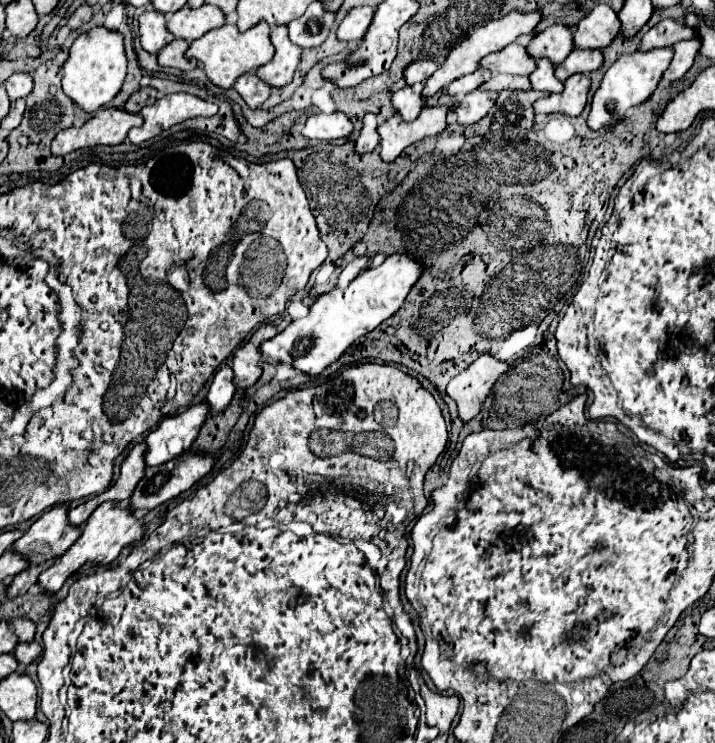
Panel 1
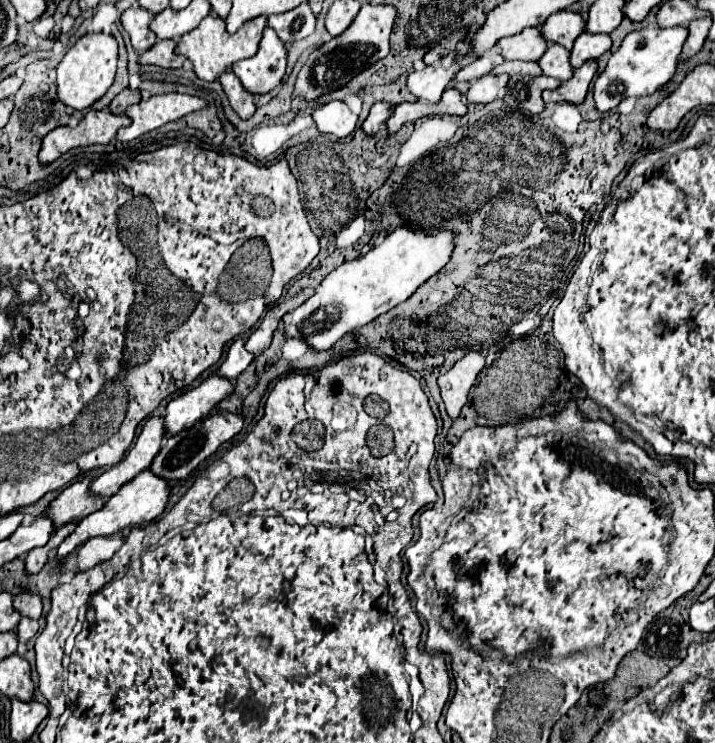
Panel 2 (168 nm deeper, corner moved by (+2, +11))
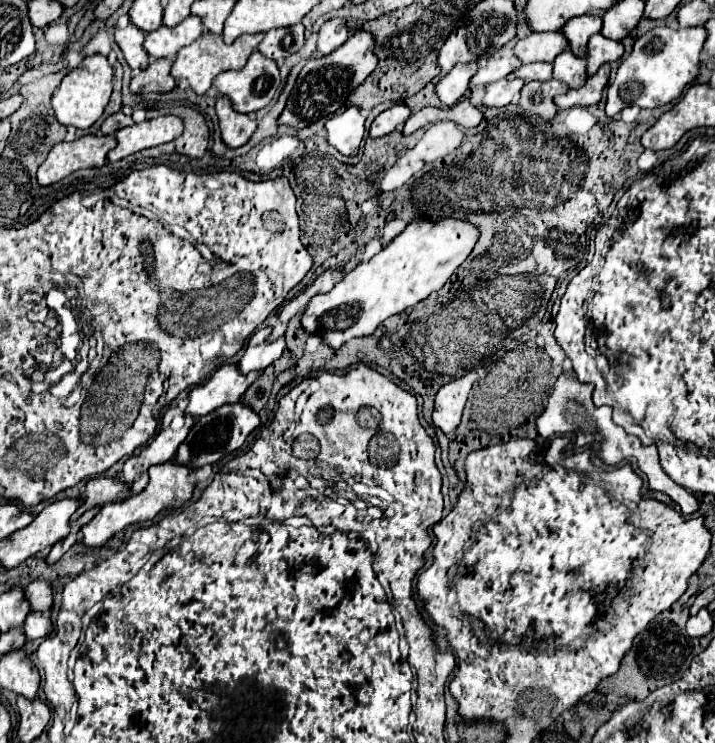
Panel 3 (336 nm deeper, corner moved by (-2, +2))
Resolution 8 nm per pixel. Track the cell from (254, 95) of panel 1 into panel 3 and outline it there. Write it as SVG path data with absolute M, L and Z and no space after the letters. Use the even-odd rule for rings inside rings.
M227 96L217 98L215 110L217 110L217 116L219 116L221 136L223 136L225 144L229 144L231 148L245 144L257 128L257 122L249 114L237 112Z

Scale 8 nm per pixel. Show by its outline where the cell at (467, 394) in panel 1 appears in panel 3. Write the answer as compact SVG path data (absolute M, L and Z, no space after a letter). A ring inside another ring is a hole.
M469 372L463 378L457 378L443 388L439 388L435 396L435 410L433 410L433 424L441 428L445 434L453 432L459 422L467 402L467 396L477 380L477 372Z

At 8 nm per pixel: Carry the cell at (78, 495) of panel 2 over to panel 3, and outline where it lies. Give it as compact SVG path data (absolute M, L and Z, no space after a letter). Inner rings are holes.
M91 478L85 486L85 492L81 494L81 504L71 522L75 522L83 512L87 512L89 508L95 506L105 506L109 502L117 502L117 500L125 500L129 496L129 488L113 478Z

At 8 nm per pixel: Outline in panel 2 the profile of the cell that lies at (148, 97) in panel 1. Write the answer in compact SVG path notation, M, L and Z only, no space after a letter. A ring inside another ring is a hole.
M123 89L111 103L109 103L109 111L111 113L115 113L115 115L121 115L121 113L125 113L125 109L129 107L129 105L133 105L133 103L139 103L139 99L141 99L141 95L139 95L139 91L131 91L131 89Z

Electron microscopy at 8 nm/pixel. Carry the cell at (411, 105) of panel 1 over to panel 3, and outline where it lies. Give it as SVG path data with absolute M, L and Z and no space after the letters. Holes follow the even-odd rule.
M467 62L467 64L457 64L451 68L451 72L447 76L443 76L437 84L435 84L435 94L437 98L447 104L453 106L469 88L469 80L471 76L477 72L477 64L475 62Z

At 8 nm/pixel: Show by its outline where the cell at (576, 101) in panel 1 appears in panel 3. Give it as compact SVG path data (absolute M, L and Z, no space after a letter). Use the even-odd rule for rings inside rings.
M603 64L597 74L589 76L587 82L577 88L577 90L569 90L567 94L563 96L557 96L555 98L555 104L557 108L561 110L567 110L567 108L573 108L573 106L593 106L601 100L601 90L605 88L605 84L609 82L609 64Z

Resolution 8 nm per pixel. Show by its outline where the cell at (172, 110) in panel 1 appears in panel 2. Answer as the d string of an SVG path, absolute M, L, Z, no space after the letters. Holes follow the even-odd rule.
M167 93L167 95L155 95L149 99L143 99L141 103L127 107L125 115L131 119L131 125L119 129L115 139L121 143L133 141L165 123L177 121L205 105L207 103L203 99L191 97L191 95L181 95L181 93Z

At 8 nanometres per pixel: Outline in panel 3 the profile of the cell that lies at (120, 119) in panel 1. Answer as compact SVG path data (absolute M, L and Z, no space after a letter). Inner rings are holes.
M85 134L73 142L59 142L49 152L47 160L37 170L37 182L41 186L51 186L79 168L103 166L107 152L117 146L117 138Z

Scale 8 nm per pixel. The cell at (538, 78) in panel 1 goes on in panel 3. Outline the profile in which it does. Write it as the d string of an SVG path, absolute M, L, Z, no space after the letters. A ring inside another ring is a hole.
M569 50L561 52L553 62L553 78L565 82L569 88L581 88L587 80L585 60L573 56Z

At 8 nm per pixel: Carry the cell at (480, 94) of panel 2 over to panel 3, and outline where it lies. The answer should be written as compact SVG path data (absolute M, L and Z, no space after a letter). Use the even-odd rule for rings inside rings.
M499 80L489 84L483 96L483 106L507 106L515 98L515 94L519 94L521 86L521 80Z

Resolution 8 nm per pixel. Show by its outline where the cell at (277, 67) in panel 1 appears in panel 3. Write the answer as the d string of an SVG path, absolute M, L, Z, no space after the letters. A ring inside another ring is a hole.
M255 50L243 70L221 72L213 80L213 86L219 90L219 94L225 94L233 100L237 112L249 114L265 108L273 100L279 82L281 76L275 60Z

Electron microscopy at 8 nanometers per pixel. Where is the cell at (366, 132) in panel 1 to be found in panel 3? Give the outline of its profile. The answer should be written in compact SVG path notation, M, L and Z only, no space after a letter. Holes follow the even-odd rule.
M397 104L389 110L383 110L371 124L371 130L369 130L371 138L381 138L381 136L397 130L409 118L409 114L411 114L411 110L405 104Z

